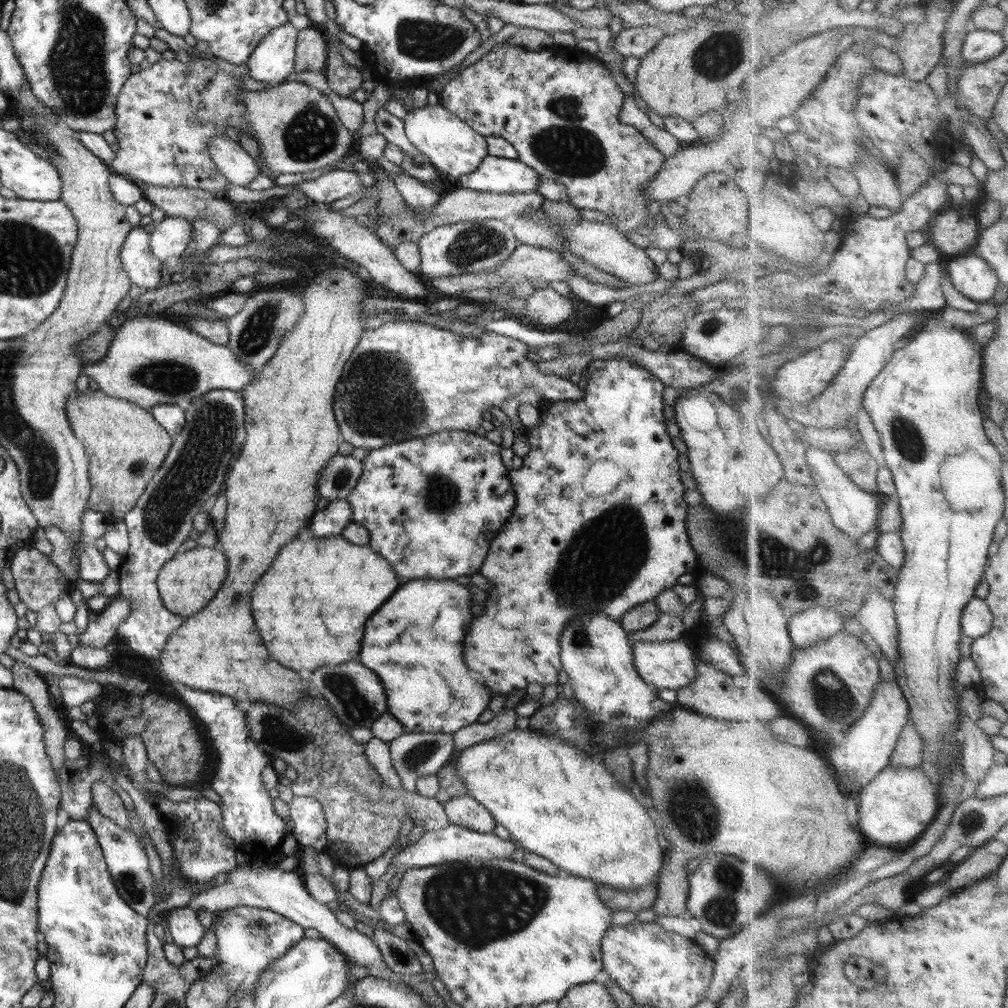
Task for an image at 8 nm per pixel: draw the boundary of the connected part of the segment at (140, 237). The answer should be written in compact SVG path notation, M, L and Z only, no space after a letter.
M131 227L119 255L128 278L142 290L161 286L163 262L150 250L150 233L144 227Z

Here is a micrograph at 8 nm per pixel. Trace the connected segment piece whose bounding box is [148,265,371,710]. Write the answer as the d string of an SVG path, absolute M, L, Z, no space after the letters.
M326 265L326 269L320 272L312 280L312 283L308 284L308 287L301 293L305 302L305 316L301 316L301 319L293 326L293 329L288 331L284 338L280 341L279 347L276 352L270 357L270 360L256 373L254 380L249 382L241 391L242 400L244 400L244 422L246 439L242 446L242 454L237 460L244 460L244 462L234 462L231 466L232 470L226 474L224 486L221 494L226 497L228 504L226 504L226 518L224 518L224 530L218 532L218 545L220 546L223 553L227 558L227 575L223 580L222 586L217 590L214 598L196 614L187 617L182 623L180 628L176 629L176 632L168 639L166 646L163 648L162 654L159 660L148 661L150 664L150 674L154 674L165 684L171 684L171 682L178 682L193 689L200 689L206 692L223 694L229 696L235 701L248 700L248 702L263 702L264 704L276 705L286 710L292 710L293 706L297 703L297 700L301 698L301 694L307 694L308 690L300 680L297 672L288 669L282 664L278 664L276 659L273 659L266 646L262 644L260 636L258 636L258 630L256 630L256 624L254 624L254 617L252 616L251 610L251 592L253 591L256 581L268 570L268 567L272 564L274 558L279 553L279 550L289 544L296 538L296 536L303 535L307 532L309 525L311 524L312 515L317 511L316 505L317 500L320 497L318 492L317 482L324 471L326 464L339 452L339 445L342 442L342 436L340 436L340 430L338 424L336 424L336 418L334 418L334 410L332 408L334 403L334 395L336 393L336 385L342 376L342 370L344 364L356 346L358 346L360 337L362 336L363 330L363 314L361 309L361 302L368 297L366 290L371 283L365 273L354 273L349 271L347 268L336 268L332 265Z

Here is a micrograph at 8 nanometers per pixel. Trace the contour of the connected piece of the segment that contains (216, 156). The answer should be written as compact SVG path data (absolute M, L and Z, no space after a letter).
M221 134L209 142L210 156L230 184L248 187L261 172L257 160L248 154L240 142Z

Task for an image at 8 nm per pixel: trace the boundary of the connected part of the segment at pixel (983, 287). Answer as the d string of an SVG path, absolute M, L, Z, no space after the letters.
M977 252L955 257L947 270L956 290L978 304L992 301L1002 284L995 267Z

